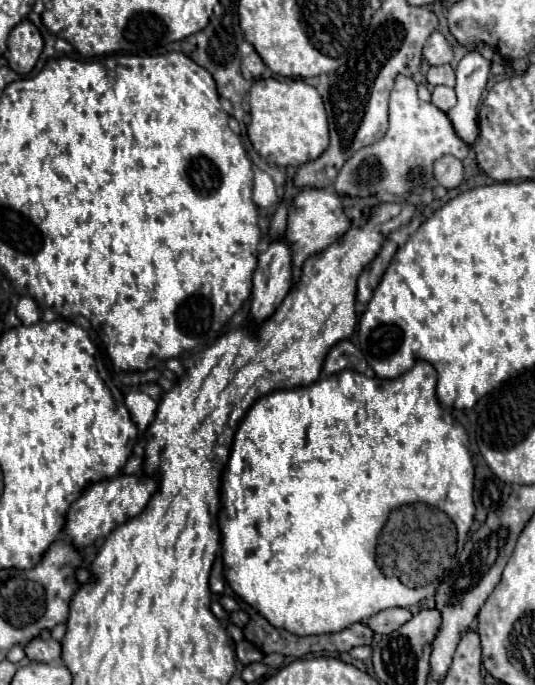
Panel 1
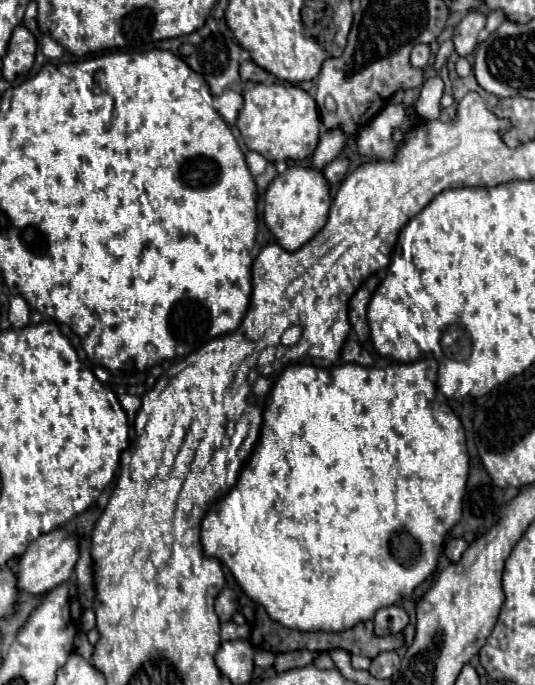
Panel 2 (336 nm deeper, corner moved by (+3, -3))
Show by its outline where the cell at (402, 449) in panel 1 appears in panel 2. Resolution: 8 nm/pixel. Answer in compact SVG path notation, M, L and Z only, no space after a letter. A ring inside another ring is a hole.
M418 359L414 363L392 363L390 367L382 369L346 363L332 367L332 375L326 369L314 365L290 365L278 377L266 403L264 423L256 449L248 463L242 467L236 485L208 509L200 535L204 555L224 563L244 593L252 601L264 605L270 619L298 631L344 631L362 621L374 619L378 609L390 607L400 599L410 597L414 589L434 573L448 531L462 517L462 497L469 474L464 429L450 407L438 401L436 373L438 363L434 359Z

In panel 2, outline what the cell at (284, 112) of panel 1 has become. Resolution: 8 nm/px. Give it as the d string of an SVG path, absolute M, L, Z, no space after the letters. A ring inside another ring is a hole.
M258 83L244 91L244 107L238 115L240 135L250 151L260 153L270 163L302 161L310 157L320 139L320 115L316 101L296 85Z

